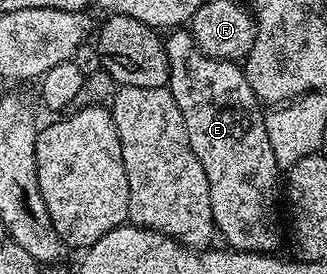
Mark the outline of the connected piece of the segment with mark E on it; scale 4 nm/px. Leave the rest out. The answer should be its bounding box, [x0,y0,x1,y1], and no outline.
[165,29,281,253]

